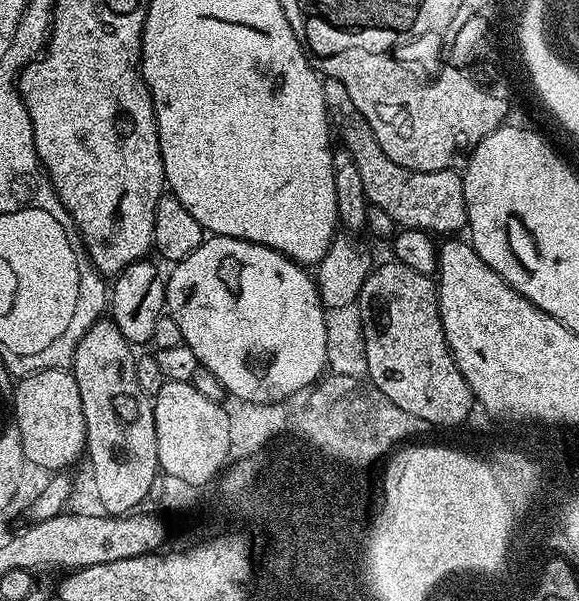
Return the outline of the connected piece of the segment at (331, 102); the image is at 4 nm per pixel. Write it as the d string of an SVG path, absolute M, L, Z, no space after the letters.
M326 78L323 79L322 89L324 90L326 117L330 120L337 139L338 136L342 139L341 147L346 148L348 154L352 154L352 162L356 162L356 170L360 170L360 178L364 182L364 194L371 205L384 210L384 214L388 214L388 218L392 218L399 229L419 228L420 231L431 234L439 234L438 232L446 232L442 234L461 233L458 231L466 228L466 203L464 202L464 186L461 175L452 168L435 172L417 172L392 162L392 158L388 158L388 154L384 154L384 150L380 150L380 142L376 142L376 138L372 134L372 126L368 126L368 122L360 114L360 110L356 110L356 105L353 104L344 82Z

